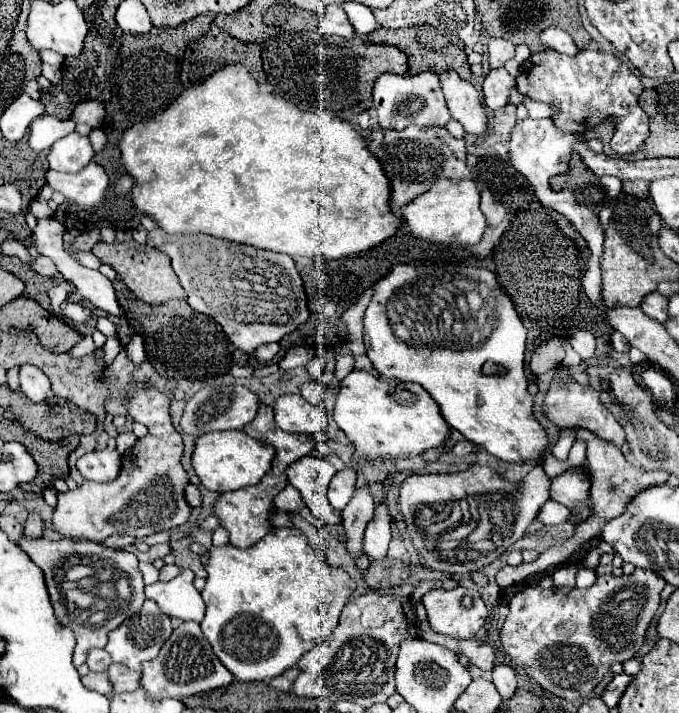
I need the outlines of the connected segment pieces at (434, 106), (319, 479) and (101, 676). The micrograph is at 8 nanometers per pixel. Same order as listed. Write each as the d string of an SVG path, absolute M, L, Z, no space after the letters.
M420 72L420 74L382 74L374 82L372 102L376 110L376 124L382 130L404 130L410 124L416 126L446 126L450 120L450 112L446 110L446 102L442 98L442 90L438 86L438 74Z
M304 456L286 468L288 482L298 488L304 504L324 524L340 524L342 512L334 510L326 498L326 488L336 474L336 468L322 458Z
M88 672L88 676L82 676L82 684L84 684L84 688L96 690L104 696L108 696L112 692L112 684L108 682L106 672Z

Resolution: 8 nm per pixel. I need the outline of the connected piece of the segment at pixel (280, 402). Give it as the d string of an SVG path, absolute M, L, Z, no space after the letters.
M300 394L280 396L274 404L276 424L286 432L298 434L316 434L326 431L327 411L324 404L310 404Z

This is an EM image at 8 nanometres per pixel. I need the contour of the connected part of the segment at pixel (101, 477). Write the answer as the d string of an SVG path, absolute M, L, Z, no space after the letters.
M94 450L90 454L84 454L78 458L76 466L78 472L88 478L88 480L96 480L96 482L110 482L118 476L120 472L120 452L118 450Z

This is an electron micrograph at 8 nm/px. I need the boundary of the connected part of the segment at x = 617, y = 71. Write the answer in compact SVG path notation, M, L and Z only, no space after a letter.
M544 50L532 54L528 62L520 68L518 76L518 92L530 96L534 100L542 100L552 104L558 114L554 116L554 124L566 132L586 132L606 118L616 120L616 132L612 136L612 150L618 156L634 154L644 140L650 136L648 116L640 110L638 96L642 94L642 82L632 70L614 54L580 50L574 58L564 56L556 50Z

